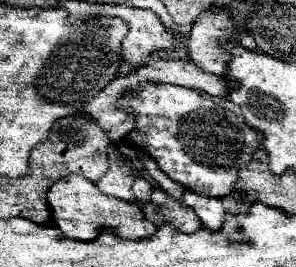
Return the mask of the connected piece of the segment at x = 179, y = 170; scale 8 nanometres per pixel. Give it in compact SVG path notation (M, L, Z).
M164 83L140 85L138 89L126 91L124 97L116 103L116 107L134 115L134 131L126 135L126 141L136 149L142 149L150 157L154 157L158 167L162 167L162 171L170 179L204 197L228 195L234 189L240 167L250 161L252 153L260 149L264 141L258 131L250 131L250 127L244 123L242 109L236 103L230 103L228 99L204 95L202 91L196 89L164 85Z

